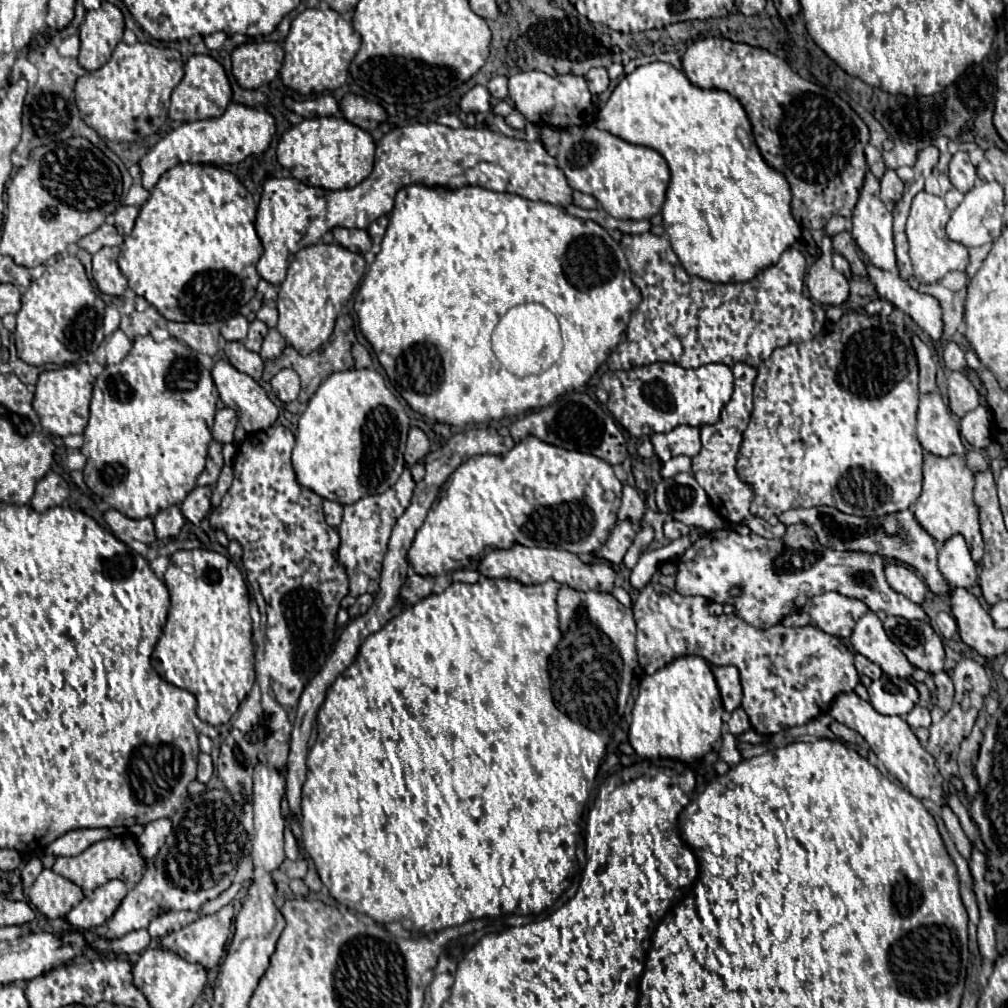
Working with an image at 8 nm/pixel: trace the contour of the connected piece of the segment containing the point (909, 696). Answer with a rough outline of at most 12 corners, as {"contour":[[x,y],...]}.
{"contour":[[881,675],[869,703],[881,715],[905,717],[919,701],[911,681]]}

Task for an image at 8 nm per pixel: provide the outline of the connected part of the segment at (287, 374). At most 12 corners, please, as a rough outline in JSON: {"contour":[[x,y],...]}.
{"contour":[[281,369],[271,379],[273,393],[291,403],[299,395],[299,377]]}

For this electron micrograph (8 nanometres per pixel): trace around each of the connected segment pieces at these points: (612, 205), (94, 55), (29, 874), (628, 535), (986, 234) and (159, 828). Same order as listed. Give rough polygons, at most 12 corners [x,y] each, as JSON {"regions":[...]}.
{"regions":[[[595,125],[561,129],[571,189],[615,219],[649,219],[669,167]],[[103,1],[81,23],[79,65],[103,67],[123,37],[121,11]],[[31,859],[21,869],[23,887],[31,887],[43,871],[39,859]],[[617,521],[593,555],[611,565],[623,561],[637,529]],[[983,181],[951,213],[947,237],[965,247],[1003,229],[1003,187]],[[169,819],[145,825],[137,837],[139,853],[145,859],[157,855],[157,849],[171,833]]]}

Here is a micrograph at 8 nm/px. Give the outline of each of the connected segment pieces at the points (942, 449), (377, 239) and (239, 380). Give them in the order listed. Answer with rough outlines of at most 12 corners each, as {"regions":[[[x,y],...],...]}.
{"regions":[[[937,391],[919,395],[917,437],[929,453],[965,455]],[[379,217],[367,227],[373,243],[381,243],[387,223],[387,217]],[[227,361],[211,375],[221,401],[247,433],[275,423],[279,409],[255,379]]]}

